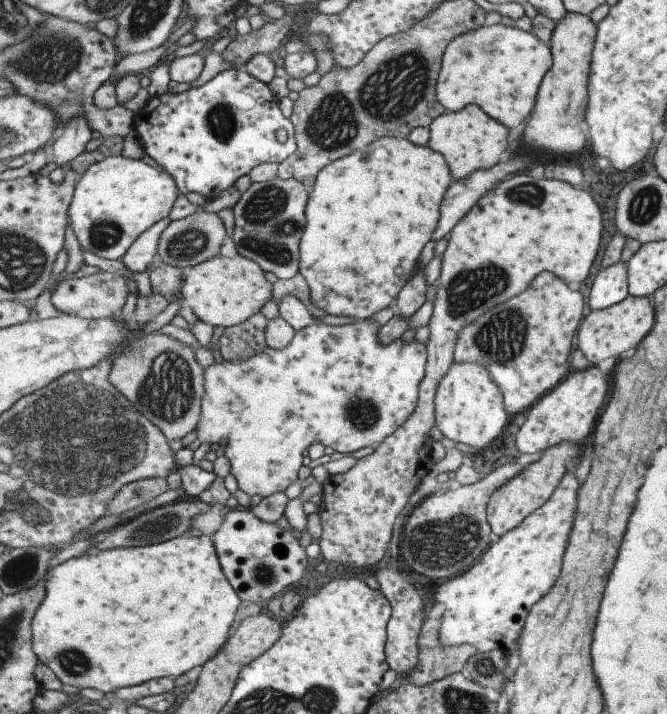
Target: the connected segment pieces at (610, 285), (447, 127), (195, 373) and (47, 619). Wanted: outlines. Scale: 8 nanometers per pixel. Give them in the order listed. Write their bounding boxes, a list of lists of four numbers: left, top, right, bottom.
[[587,262,629,310],[429,104,507,180],[111,332,205,440],[33,536,241,694]]

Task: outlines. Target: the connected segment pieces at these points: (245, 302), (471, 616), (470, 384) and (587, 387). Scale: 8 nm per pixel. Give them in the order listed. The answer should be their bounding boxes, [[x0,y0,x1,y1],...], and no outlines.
[[183,254,273,328],[433,474,581,656],[435,360,511,448],[515,366,609,454]]

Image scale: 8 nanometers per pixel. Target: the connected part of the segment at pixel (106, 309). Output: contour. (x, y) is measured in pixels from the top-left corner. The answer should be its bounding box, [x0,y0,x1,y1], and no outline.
[51,272,133,320]

